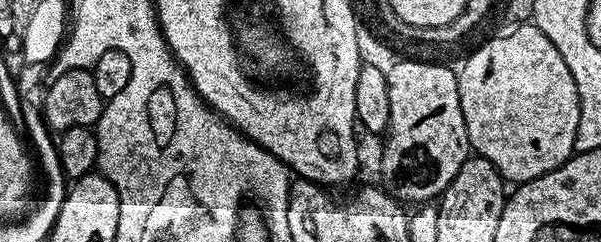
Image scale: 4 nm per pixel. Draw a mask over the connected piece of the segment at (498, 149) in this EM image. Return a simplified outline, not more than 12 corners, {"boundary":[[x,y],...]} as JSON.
{"boundary":[[534,23],[458,66],[472,150],[504,182],[575,153],[579,96]]}

